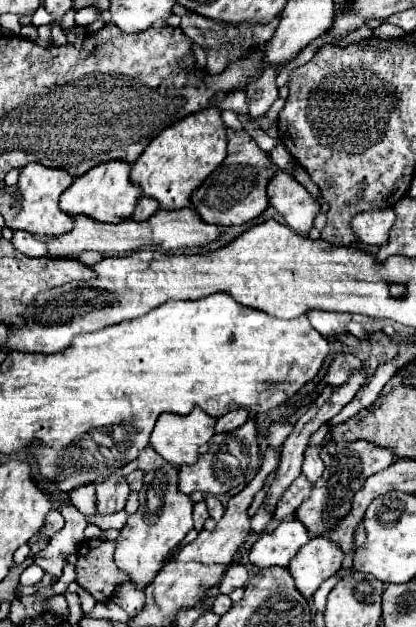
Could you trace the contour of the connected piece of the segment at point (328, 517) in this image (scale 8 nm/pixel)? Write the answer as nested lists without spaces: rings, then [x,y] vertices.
[[[362,439],[344,441],[344,443],[328,441],[322,445],[320,457],[326,465],[324,475],[312,485],[312,493],[310,493],[308,501],[296,509],[296,519],[300,519],[306,525],[310,537],[318,537],[322,533],[328,533],[338,523],[338,519],[350,511],[354,493],[364,485],[364,481],[370,475],[386,469],[394,461],[394,451],[382,449],[382,447],[362,441]]]

